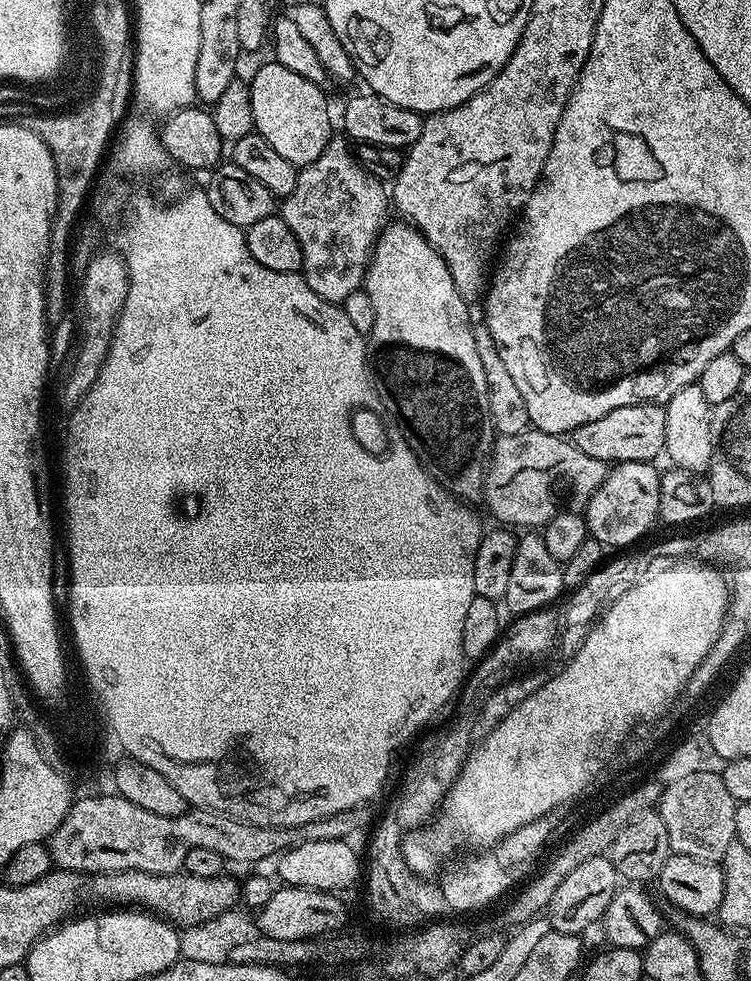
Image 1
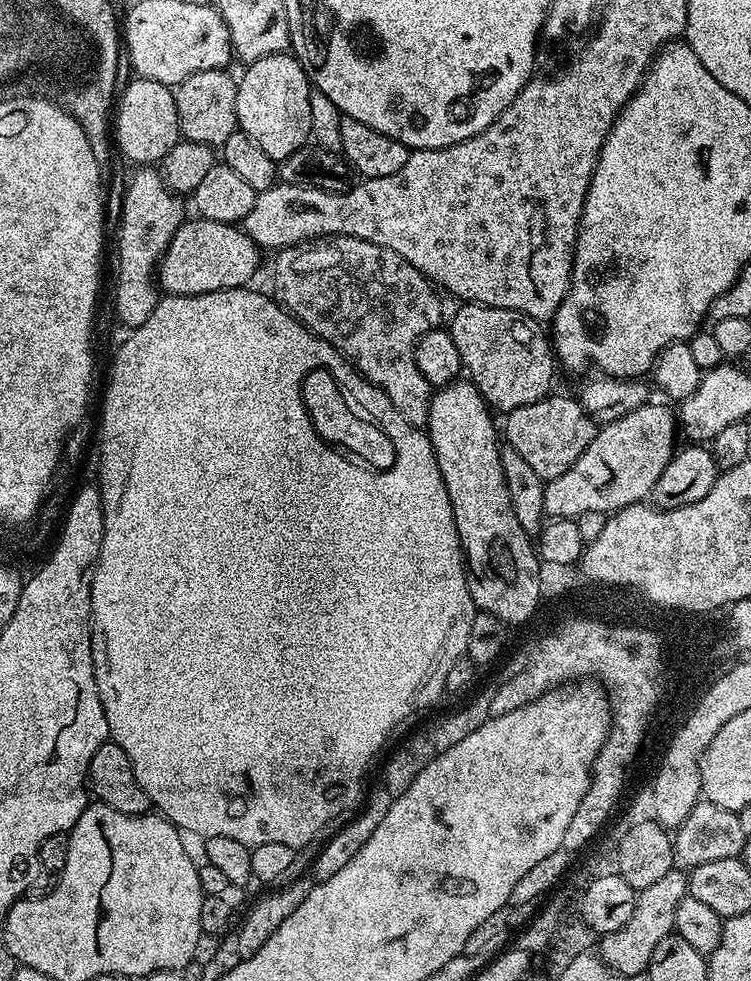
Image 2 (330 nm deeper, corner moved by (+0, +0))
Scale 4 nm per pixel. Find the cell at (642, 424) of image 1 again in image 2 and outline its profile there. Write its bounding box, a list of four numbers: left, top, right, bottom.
[502,394,597,482]

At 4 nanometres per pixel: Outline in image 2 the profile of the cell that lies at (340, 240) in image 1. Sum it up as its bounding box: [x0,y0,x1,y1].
[272,236,441,426]

